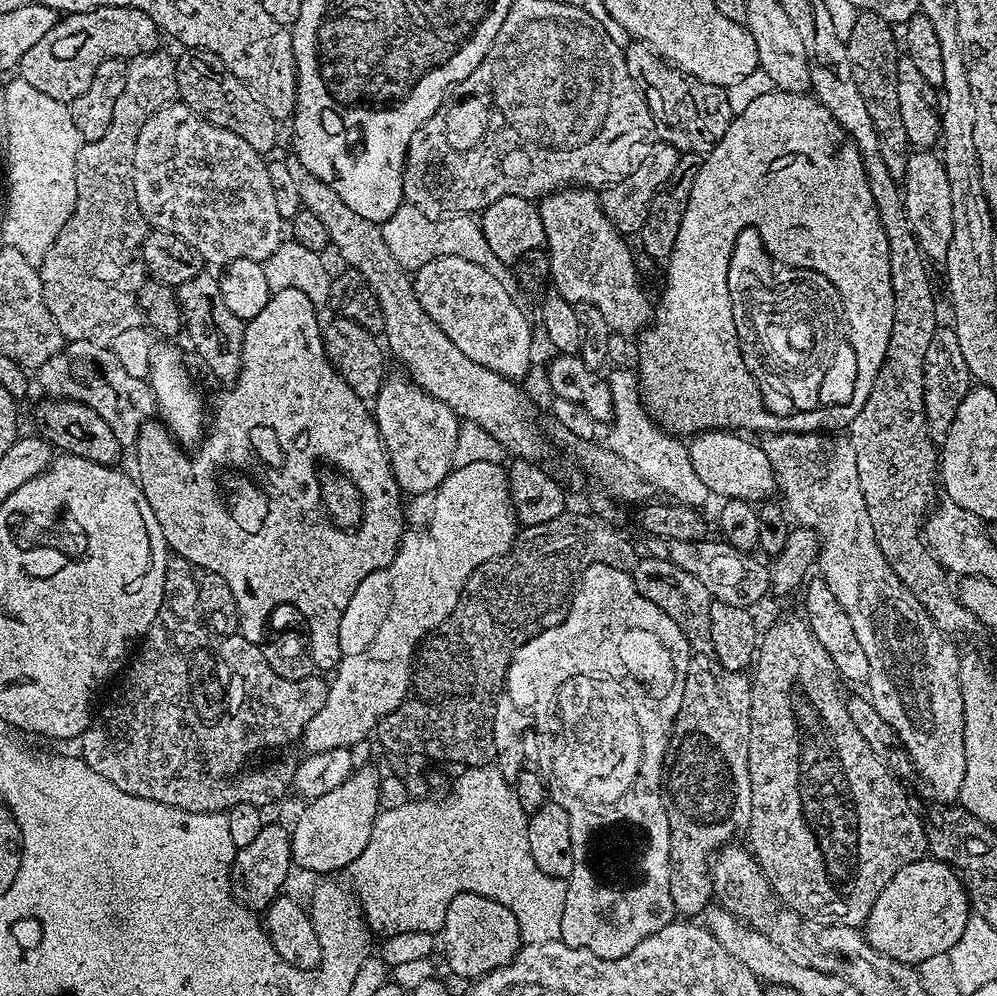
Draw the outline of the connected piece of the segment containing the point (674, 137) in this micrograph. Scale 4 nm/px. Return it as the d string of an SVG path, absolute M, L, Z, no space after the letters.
M643 42L627 45L624 48L624 61L652 111L655 135L663 143L674 146L681 154L711 152L712 147L722 138L722 134L726 134L734 115L730 110L727 91L719 88L717 84L707 84L678 68L673 68Z

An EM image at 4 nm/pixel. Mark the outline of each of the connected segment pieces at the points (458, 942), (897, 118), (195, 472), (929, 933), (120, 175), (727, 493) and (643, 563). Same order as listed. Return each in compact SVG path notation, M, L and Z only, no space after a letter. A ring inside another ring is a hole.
M469 892L458 894L450 902L442 929L442 952L444 948L448 968L454 975L468 976L467 978L484 976L511 962L521 947L518 922L514 914L506 910L506 906Z
M861 11L851 24L852 29L846 32L846 43L854 82L858 82L858 94L862 94L866 102L874 130L878 130L878 150L882 150L882 162L886 162L886 170L890 170L892 176L900 178L908 165L910 145L902 122L902 106L898 104L898 62L901 58L901 53L896 52L898 36L892 33L895 32L893 25L873 12Z
M287 288L272 292L268 297L266 306L262 314L258 314L253 320L247 321L244 326L244 345L240 354L240 373L236 379L231 381L230 386L216 400L216 409L210 412L210 427L206 435L199 441L198 449L188 460L188 456L183 447L174 439L171 432L159 419L149 419L147 424L140 427L140 433L136 439L134 455L136 455L136 468L140 471L138 483L146 494L146 502L150 502L150 510L154 510L154 518L158 518L158 526L162 526L162 534L169 549L175 555L187 560L193 569L213 572L221 576L230 588L230 594L234 596L234 602L238 606L240 615L239 635L252 644L260 644L265 639L264 627L268 624L268 615L275 610L279 604L293 604L302 615L308 619L307 639L310 641L310 651L312 662L317 669L335 669L336 663L340 660L340 639L338 630L342 622L342 614L354 594L358 590L360 583L367 576L376 576L383 573L394 558L394 554L400 545L400 539L404 537L406 525L404 525L404 508L400 505L402 493L400 487L396 485L395 478L388 467L387 459L382 455L382 445L380 443L380 429L377 428L373 413L365 401L358 399L354 392L350 390L339 374L332 368L332 363L328 361L328 355L324 353L324 339L322 337L322 320L316 317L317 305L302 290ZM259 436L264 436L264 504L259 500L260 492L252 485L252 480L244 476L248 472L248 460L256 460L260 456L258 449L252 445L252 440ZM316 460L329 460L332 464L337 464L341 468L348 480L355 484L363 497L363 516L354 530L337 528L335 524L325 515L321 503L321 487L316 478Z
M925 858L902 866L894 878L878 894L878 902L862 925L869 946L903 964L919 966L926 958L952 949L962 938L970 915L968 895L956 871L941 860Z
M163 50L144 52L128 61L126 87L114 106L114 118L110 118L110 130L102 138L81 143L76 155L76 205L58 238L39 257L38 269L42 284L42 298L47 310L56 314L58 329L65 341L85 340L107 345L122 330L137 327L142 311L137 303L137 292L146 280L143 263L138 259L140 244L150 225L140 212L132 185L132 155L138 142L140 127L149 114L163 104L177 99L176 62Z
M732 430L701 432L691 437L687 445L688 457L694 466L694 474L702 478L713 497L724 500L764 502L777 491L776 475L759 443L751 444L748 438Z
M648 556L637 559L634 567L630 572L634 586L642 598L654 602L658 610L662 610L682 630L682 634L687 638L689 645L697 653L704 654L710 648L710 606L712 605L712 595L694 574L681 572L671 560L661 558L655 560L654 557Z

